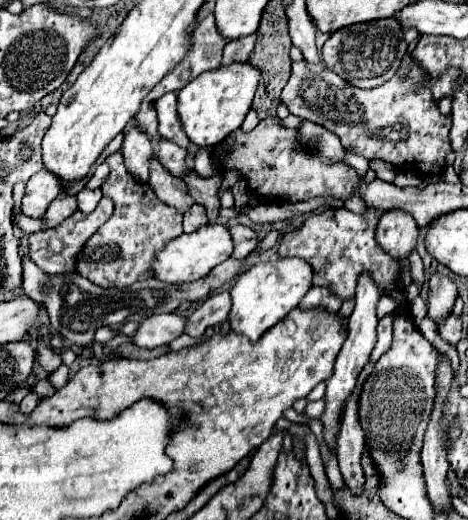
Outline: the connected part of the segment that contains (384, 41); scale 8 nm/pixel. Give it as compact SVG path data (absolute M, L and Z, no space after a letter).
M384 18L366 24L356 24L352 26L352 30L342 28L340 32L330 34L330 38L322 48L322 60L340 78L344 78L346 82L352 80L352 86L376 88L388 82L398 72L406 52L408 52L408 44L404 40L402 26L398 24L396 18Z

